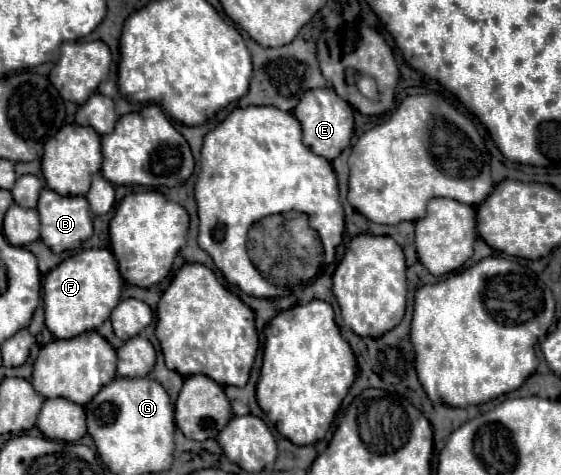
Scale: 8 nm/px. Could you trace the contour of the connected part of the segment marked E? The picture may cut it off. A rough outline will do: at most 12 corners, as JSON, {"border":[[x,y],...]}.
{"border":[[333,89],[307,91],[293,115],[303,143],[333,161],[351,141],[353,109]]}

